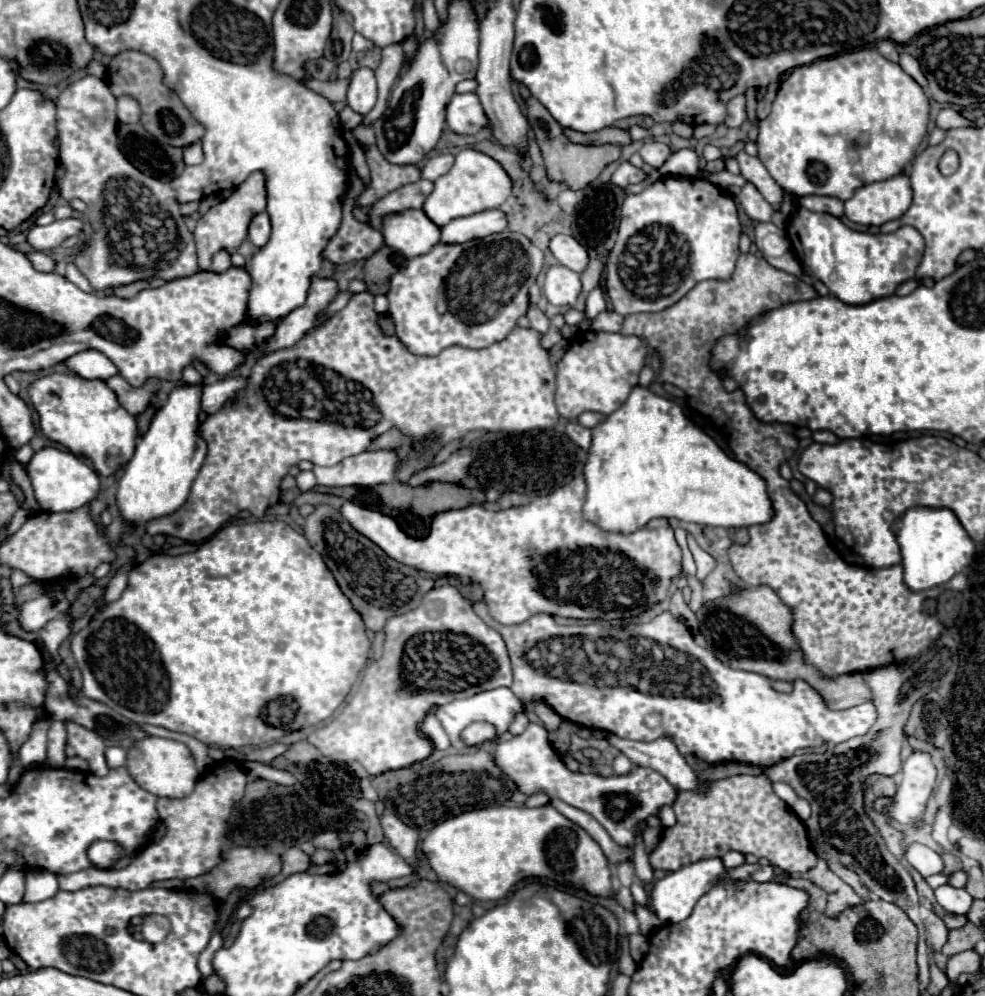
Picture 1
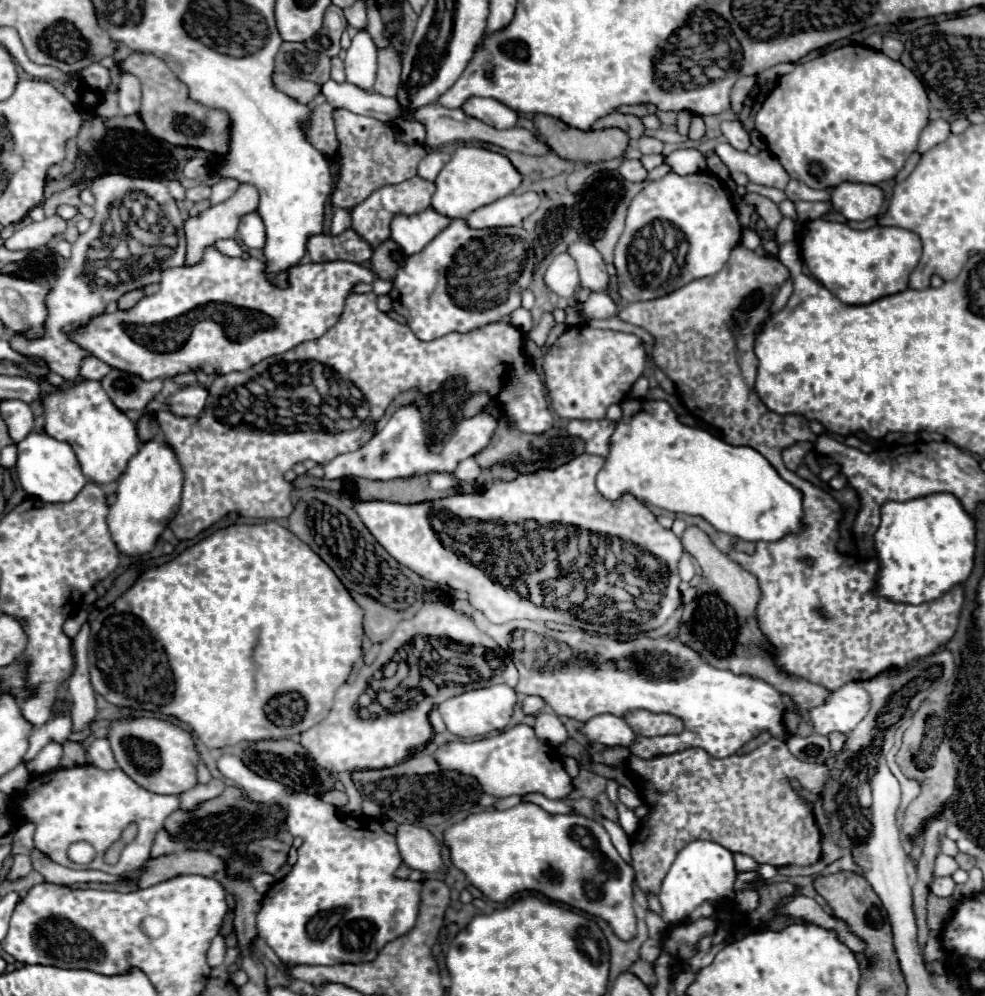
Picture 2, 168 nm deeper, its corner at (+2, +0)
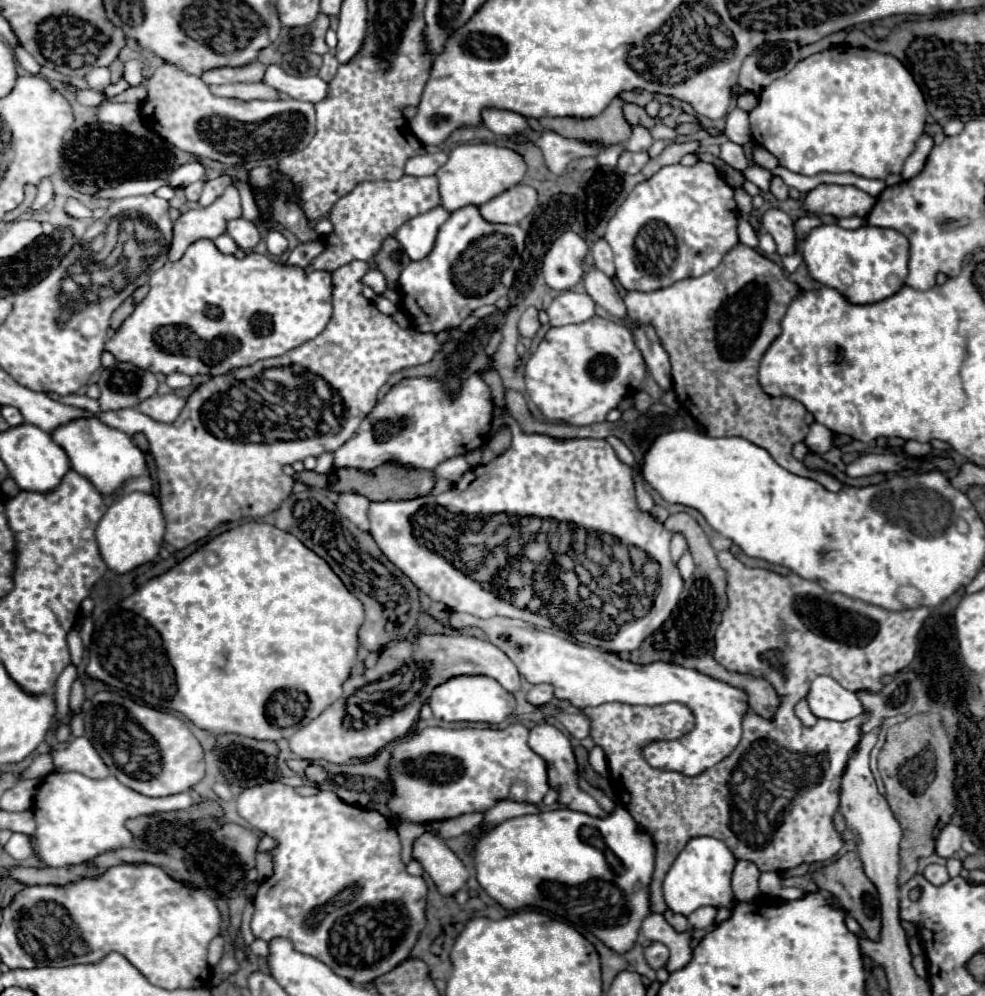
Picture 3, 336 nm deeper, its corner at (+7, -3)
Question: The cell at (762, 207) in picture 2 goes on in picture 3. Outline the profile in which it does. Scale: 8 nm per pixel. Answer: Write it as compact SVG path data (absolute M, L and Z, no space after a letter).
M769 209L763 215L763 227L769 231L777 243L779 255L789 255L795 251L795 231L791 227L791 217L781 209Z

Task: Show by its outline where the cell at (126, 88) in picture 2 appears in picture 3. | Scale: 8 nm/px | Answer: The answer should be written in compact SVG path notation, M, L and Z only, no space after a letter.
M127 61L123 79L129 83L129 87L139 87L143 83L143 61Z

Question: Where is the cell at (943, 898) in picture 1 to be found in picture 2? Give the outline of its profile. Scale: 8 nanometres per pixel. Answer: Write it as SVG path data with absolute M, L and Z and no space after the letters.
M952 876L932 878L932 882L930 882L930 892L936 894L936 896L940 896L940 898L948 898L948 896L952 896L954 888L956 888L956 884L954 884Z

